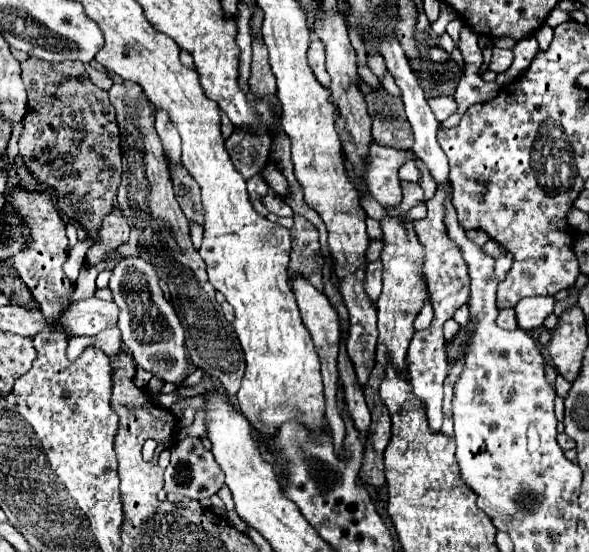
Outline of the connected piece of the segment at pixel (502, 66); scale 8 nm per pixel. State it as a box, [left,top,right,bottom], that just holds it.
[489,48,513,74]

